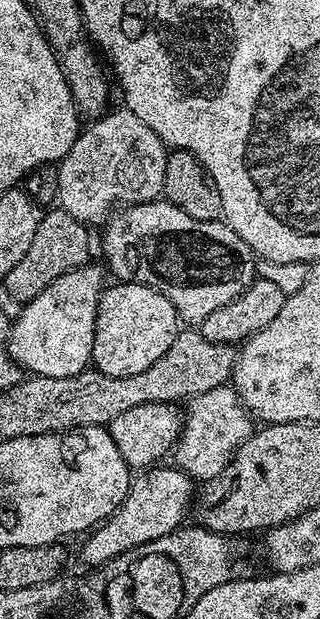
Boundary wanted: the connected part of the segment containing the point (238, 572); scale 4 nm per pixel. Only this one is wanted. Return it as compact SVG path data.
M182 525L147 544L157 551L169 551L173 559L181 559L181 571L185 571L186 597L196 597L215 589L215 585L229 583L233 579L247 579L254 574L253 547L248 538L236 535L220 535L200 525Z

